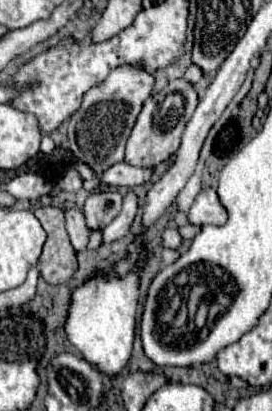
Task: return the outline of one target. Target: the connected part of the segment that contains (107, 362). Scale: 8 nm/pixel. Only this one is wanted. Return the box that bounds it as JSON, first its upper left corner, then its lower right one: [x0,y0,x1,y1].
[65,243,139,375]

